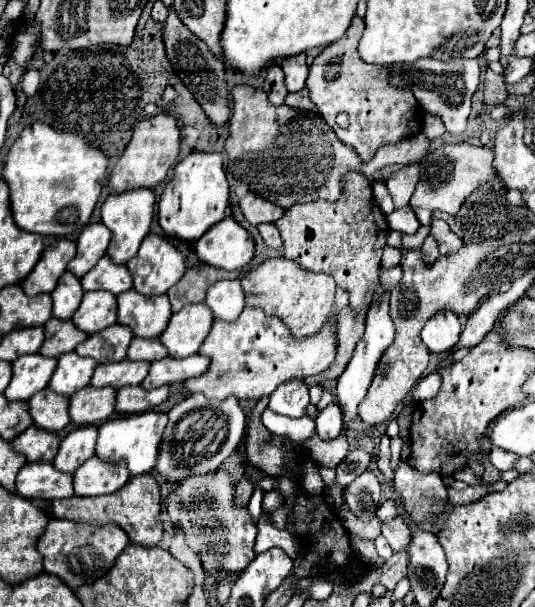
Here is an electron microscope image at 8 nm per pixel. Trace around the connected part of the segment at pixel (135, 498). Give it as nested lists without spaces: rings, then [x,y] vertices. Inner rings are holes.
[[[136,475],[130,477],[130,481],[118,489],[112,495],[100,495],[100,497],[70,497],[62,501],[52,503],[54,517],[62,517],[74,523],[96,523],[96,525],[120,525],[126,535],[130,537],[130,543],[136,545],[158,545],[162,539],[160,529],[160,487],[154,479],[154,475]]]

